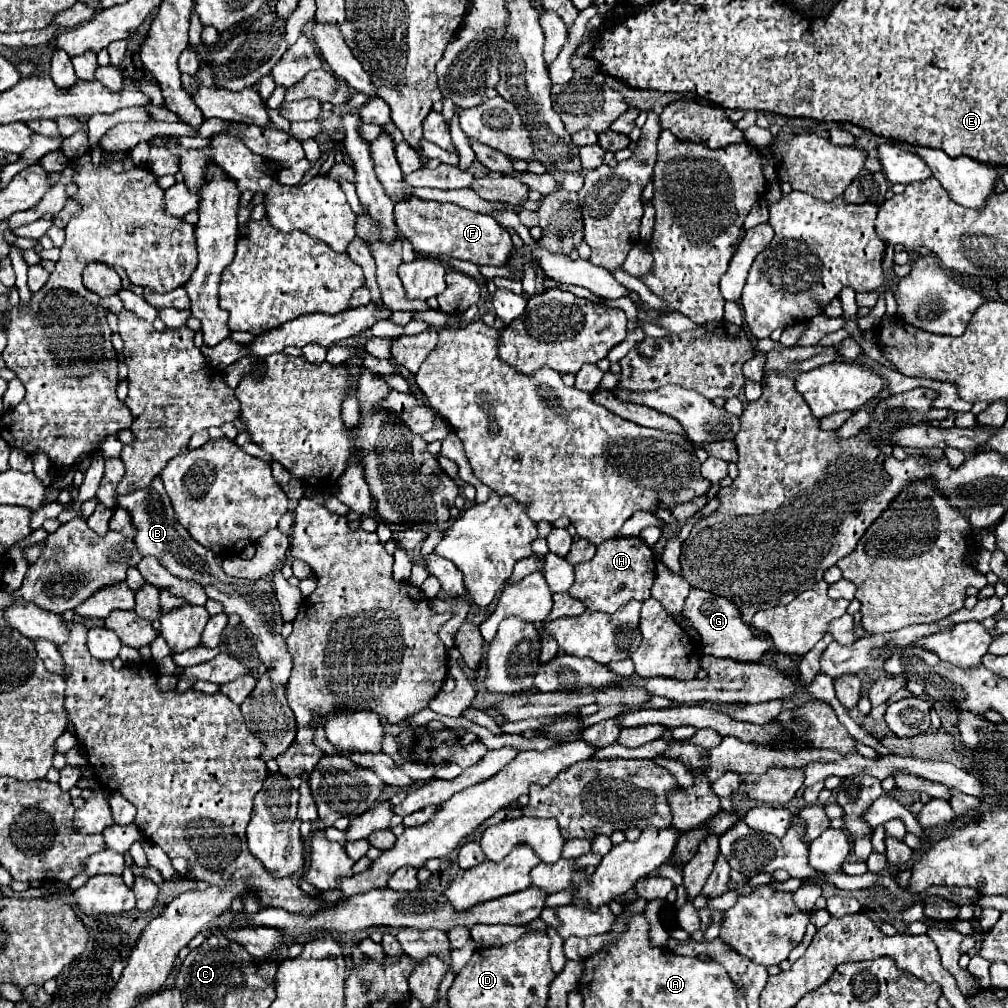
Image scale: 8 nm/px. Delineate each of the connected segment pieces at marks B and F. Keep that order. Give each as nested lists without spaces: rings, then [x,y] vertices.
[[[157,477],[149,487],[145,489],[135,489],[125,497],[119,497],[117,501],[123,509],[127,509],[133,517],[133,525],[137,527],[137,535],[135,535],[135,543],[137,549],[143,555],[153,555],[157,557],[173,575],[187,579],[187,581],[197,581],[203,585],[205,593],[209,599],[217,599],[223,603],[225,613],[237,613],[241,615],[241,621],[245,623],[247,629],[251,629],[251,633],[255,635],[257,643],[257,653],[261,663],[267,667],[267,671],[271,673],[271,683],[273,685],[281,685],[285,687],[289,677],[291,677],[291,655],[287,651],[287,643],[281,637],[281,629],[283,629],[283,617],[279,611],[279,603],[273,591],[273,583],[267,579],[237,579],[237,577],[229,577],[223,573],[221,569],[221,559],[207,547],[199,545],[189,533],[187,529],[183,529],[175,515],[173,515],[173,507],[171,501],[163,489],[161,479]]]
[[[407,199],[395,203],[395,223],[397,229],[411,241],[413,249],[419,253],[433,255],[449,255],[463,261],[471,261],[475,265],[495,265],[501,267],[513,255],[511,235],[497,225],[497,221],[485,213],[475,213],[463,209],[455,203],[439,203],[439,201],[423,201],[423,199]]]

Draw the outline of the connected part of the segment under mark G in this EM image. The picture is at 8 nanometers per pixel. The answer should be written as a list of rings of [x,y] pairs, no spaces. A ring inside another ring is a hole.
[[[691,589],[689,597],[685,599],[683,613],[685,613],[685,617],[689,617],[689,623],[701,635],[701,639],[703,639],[701,649],[707,655],[725,657],[725,659],[733,659],[733,661],[741,661],[741,663],[757,663],[765,653],[771,651],[773,643],[771,643],[769,633],[757,635],[757,631],[753,627],[743,623],[739,607],[735,603],[731,603],[729,599],[717,597],[703,589]]]

